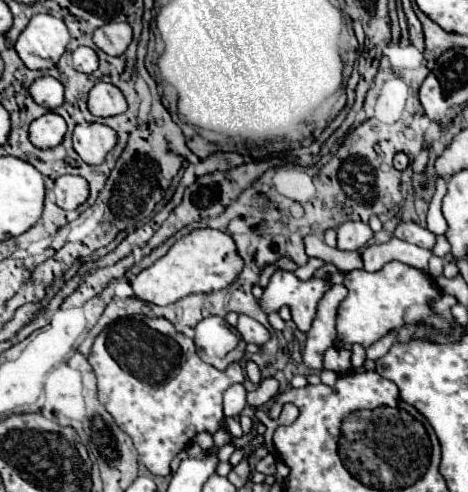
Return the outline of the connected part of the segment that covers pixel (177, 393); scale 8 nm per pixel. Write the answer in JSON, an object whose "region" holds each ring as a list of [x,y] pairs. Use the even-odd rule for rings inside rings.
{"region":[[[132,316],[112,322],[94,340],[88,362],[92,364],[98,378],[98,400],[112,414],[118,428],[132,438],[140,454],[140,462],[156,476],[170,474],[172,458],[178,452],[186,450],[186,446],[192,444],[192,438],[198,432],[214,434],[222,426],[224,392],[232,384],[242,384],[246,380],[246,374],[240,364],[232,364],[228,366],[228,370],[220,372],[214,366],[202,362],[196,354],[194,342],[180,334],[166,318]]]}

